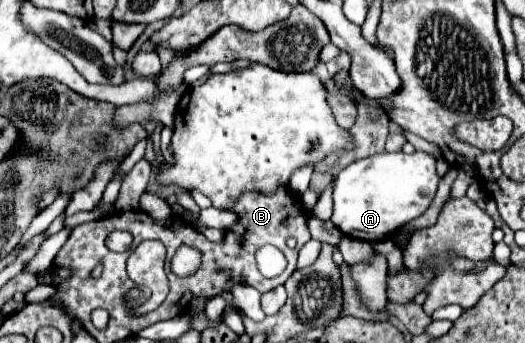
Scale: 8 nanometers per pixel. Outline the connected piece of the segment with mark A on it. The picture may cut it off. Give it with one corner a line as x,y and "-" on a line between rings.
384,152
352,162
336,176
332,186
332,224
354,240
378,242
392,238
392,234
396,234
406,222
418,218
434,200
440,182
434,164
436,160
424,152

